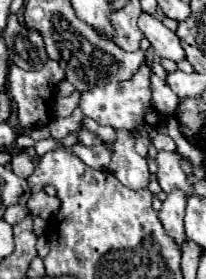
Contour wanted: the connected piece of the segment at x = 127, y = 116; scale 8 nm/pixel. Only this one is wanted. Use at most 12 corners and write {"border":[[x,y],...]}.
{"border":[[144,65],[130,81],[84,91],[80,109],[100,125],[158,125]]}

